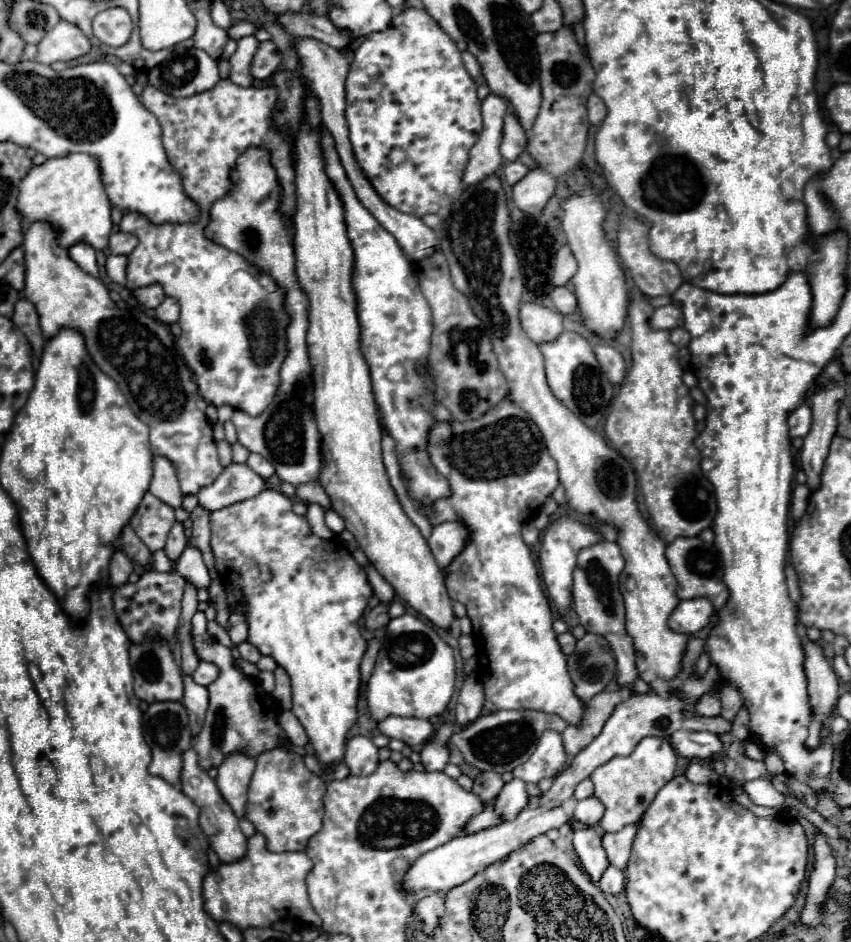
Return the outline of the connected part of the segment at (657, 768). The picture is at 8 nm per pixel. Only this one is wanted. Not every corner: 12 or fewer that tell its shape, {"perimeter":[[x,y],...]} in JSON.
{"perimeter":[[646,737],[592,775],[600,827],[638,823],[674,777],[670,741]]}

